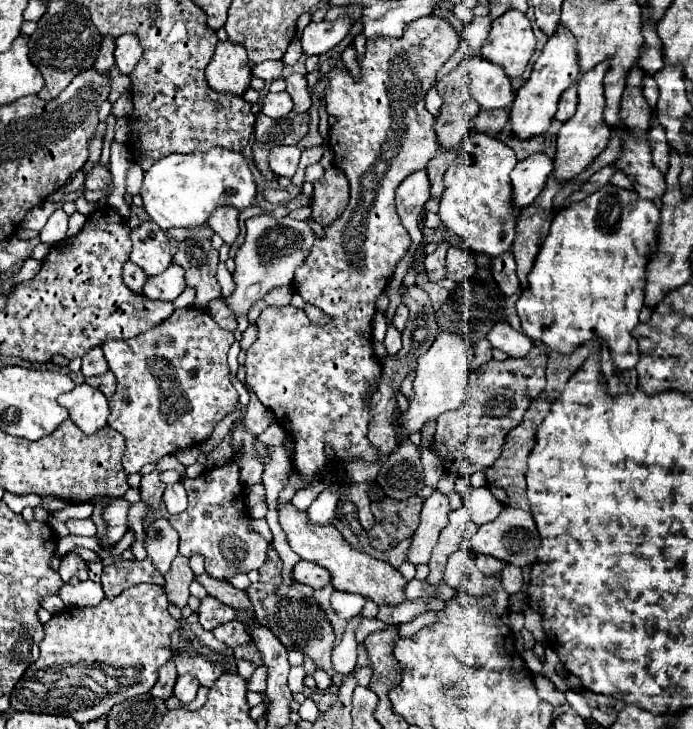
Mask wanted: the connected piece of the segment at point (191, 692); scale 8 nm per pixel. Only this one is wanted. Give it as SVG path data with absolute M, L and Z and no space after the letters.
M185 674L185 676L179 676L177 678L177 684L175 684L175 696L183 702L183 704L189 704L195 700L197 696L197 690L199 690L199 680L191 674Z

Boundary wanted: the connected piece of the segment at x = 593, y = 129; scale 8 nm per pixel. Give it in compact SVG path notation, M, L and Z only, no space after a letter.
M601 62L595 68L591 68L587 74L583 74L577 82L579 88L577 112L561 126L557 134L557 154L555 154L553 172L555 176L559 176L559 180L569 180L571 176L583 172L583 168L587 168L587 164L595 160L595 156L599 156L609 142L611 128L603 122L603 76L607 74L607 70L609 70L607 62Z

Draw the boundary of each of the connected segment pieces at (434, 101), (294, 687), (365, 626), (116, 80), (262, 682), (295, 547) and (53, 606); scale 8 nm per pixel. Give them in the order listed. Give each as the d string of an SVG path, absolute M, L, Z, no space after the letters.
M431 88L431 90L427 92L425 102L427 102L427 110L429 110L433 116L437 116L437 114L439 114L439 108L441 108L441 104L443 104L443 100L441 100L441 96L437 94L435 88Z
M293 666L291 672L289 672L289 688L291 688L291 692L301 692L303 690L303 678L305 678L303 666Z
M363 620L357 628L357 640L363 642L369 634L373 634L375 630L383 630L383 628L385 628L385 624L381 620Z
M113 66L111 72L109 72L109 80L111 80L109 102L115 104L123 92L129 92L129 88L131 88L131 80L129 80L129 76L123 76L123 74L119 72L119 68L115 68L115 66Z
M257 666L257 670L253 672L253 676L249 678L249 690L257 690L257 692L265 692L267 688L267 666Z
M279 504L279 522L287 534L291 550L297 552L303 560L327 568L333 576L335 588L369 596L377 604L399 604L405 600L403 588L407 580L401 576L401 572L387 562L381 562L359 550L353 550L337 528L315 528L313 524L307 524L307 516L303 516L303 512L297 510L293 504Z
M49 596L49 598L43 600L43 608L49 610L51 614L61 614L65 610L65 604L63 604L63 600L59 596Z

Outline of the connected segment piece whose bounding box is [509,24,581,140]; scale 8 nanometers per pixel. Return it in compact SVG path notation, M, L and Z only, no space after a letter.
M559 24L555 34L549 36L547 44L543 46L541 56L537 58L537 62L531 70L531 76L515 94L515 102L509 112L509 130L521 140L545 134L555 116L559 96L563 94L563 90L567 90L571 84L577 82L579 72L581 72L581 68L579 68L577 40L563 24Z

